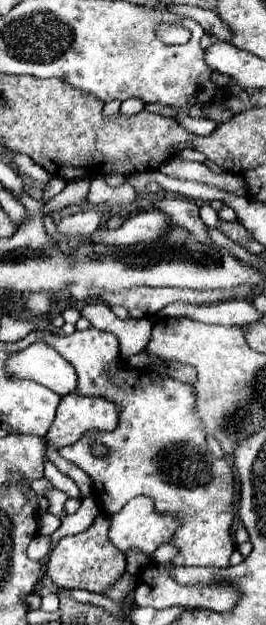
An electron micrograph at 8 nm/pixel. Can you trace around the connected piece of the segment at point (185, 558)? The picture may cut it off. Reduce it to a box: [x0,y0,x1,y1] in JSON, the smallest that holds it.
[46,328,234,568]

